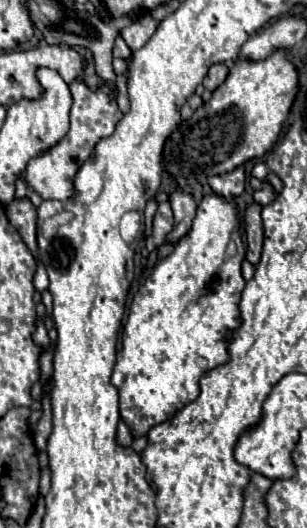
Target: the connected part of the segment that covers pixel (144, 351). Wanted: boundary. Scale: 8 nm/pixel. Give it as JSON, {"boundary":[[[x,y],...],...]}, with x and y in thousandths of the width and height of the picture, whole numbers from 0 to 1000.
{"boundary":[[[678,367],[658,375],[612,443],[593,447],[554,485],[511,498],[436,557],[417,610],[397,625],[397,663],[384,667],[365,727],[391,746],[391,788],[443,830],[476,826],[495,807],[554,795],[586,773],[638,758],[658,708],[749,686],[749,629],[788,614],[775,606],[775,561],[801,542],[788,527],[795,481],[775,390],[756,379]]]}

